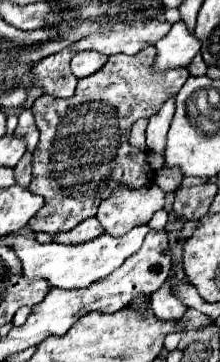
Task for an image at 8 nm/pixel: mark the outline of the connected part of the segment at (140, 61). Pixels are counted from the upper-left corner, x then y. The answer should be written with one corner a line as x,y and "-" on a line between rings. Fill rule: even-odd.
145,47
133,57
123,53
111,55
101,71
79,79
71,99
41,95
35,101
31,111
41,137
33,153
33,181
29,191
45,197
45,205
29,221
35,233
53,235
69,231
77,223
93,217
99,203
111,197
117,185
125,183
131,189
139,189
153,181
155,173
147,165
145,153
129,145
129,129
137,119
151,117
169,97
175,97
177,89
189,79
187,69
153,73
153,57
153,47
-
105,171
111,171
111,175
101,175

